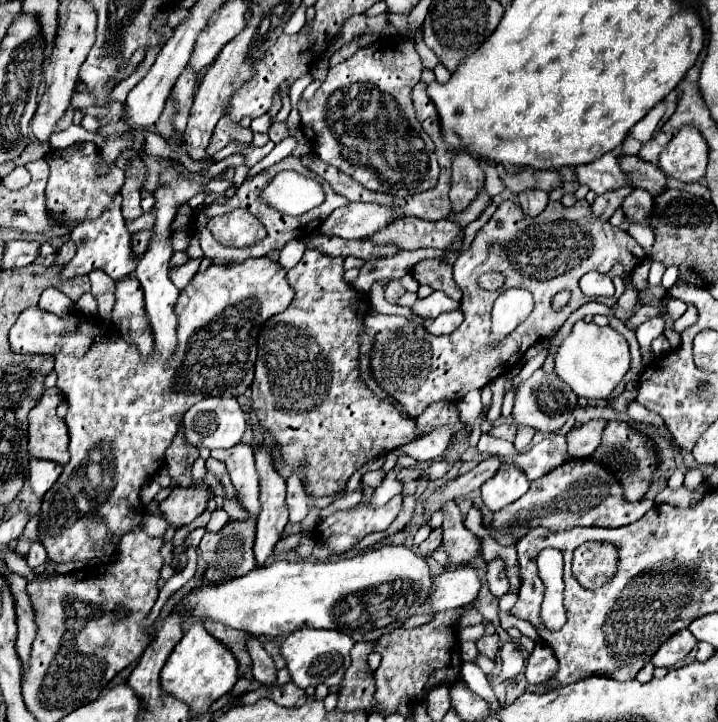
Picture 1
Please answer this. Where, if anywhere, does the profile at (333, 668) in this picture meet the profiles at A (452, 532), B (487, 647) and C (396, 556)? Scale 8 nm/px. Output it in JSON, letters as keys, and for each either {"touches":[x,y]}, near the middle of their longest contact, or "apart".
{"A":"apart","B":"apart","C":{"touches":[325,629]}}

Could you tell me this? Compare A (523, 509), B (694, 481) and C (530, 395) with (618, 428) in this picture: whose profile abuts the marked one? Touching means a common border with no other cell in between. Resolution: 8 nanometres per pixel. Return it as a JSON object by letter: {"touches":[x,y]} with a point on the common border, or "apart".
{"A":{"touches":[616,480]},"B":"apart","C":"apart"}

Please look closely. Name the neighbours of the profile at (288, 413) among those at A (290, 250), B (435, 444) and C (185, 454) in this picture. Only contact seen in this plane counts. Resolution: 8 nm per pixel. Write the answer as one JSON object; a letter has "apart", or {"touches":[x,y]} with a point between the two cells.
{"A":{"touches":[298,261]},"B":{"touches":[407,443]},"C":"apart"}

